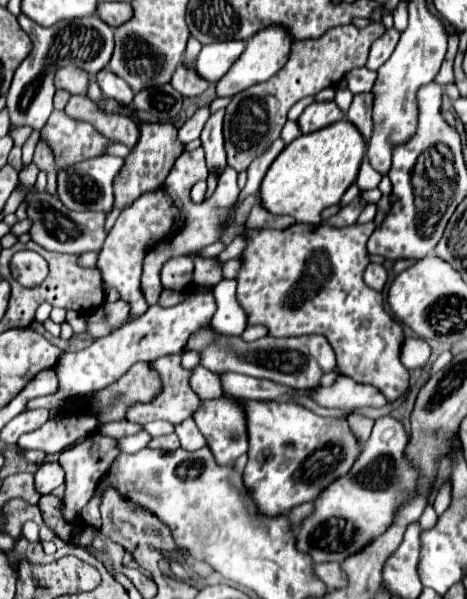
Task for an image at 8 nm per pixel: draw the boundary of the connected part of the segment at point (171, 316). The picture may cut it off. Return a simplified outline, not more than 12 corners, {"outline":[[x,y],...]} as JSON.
{"outline":[[196,293],[148,309],[90,347],[64,353],[58,391],[28,409],[62,407],[108,387],[136,361],[182,355],[216,301]]}

